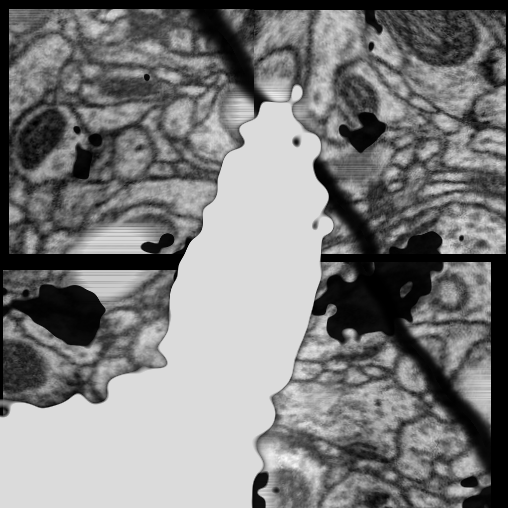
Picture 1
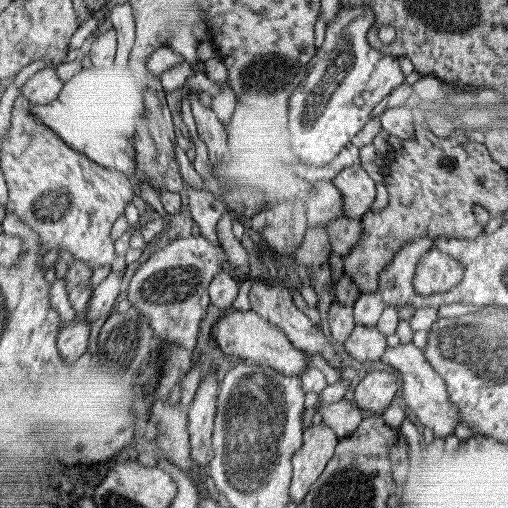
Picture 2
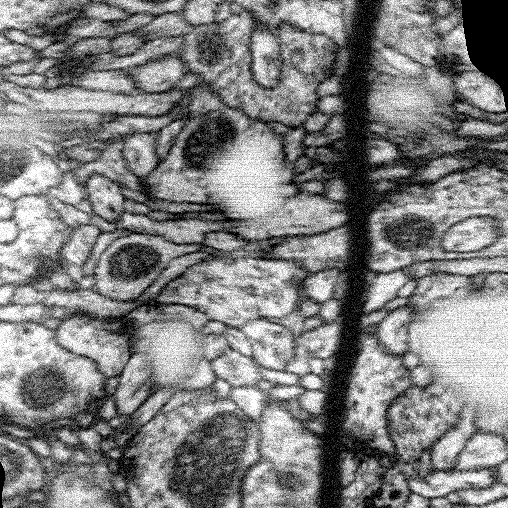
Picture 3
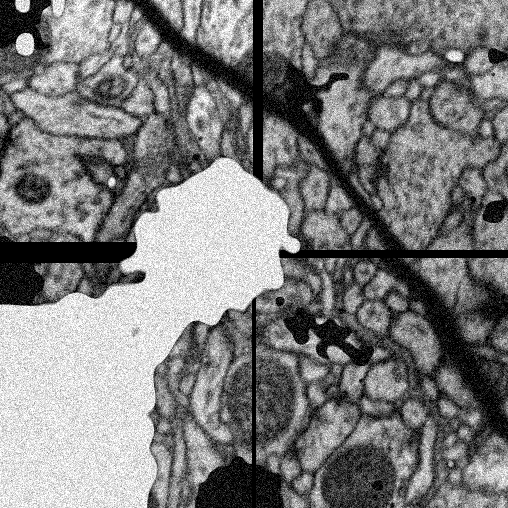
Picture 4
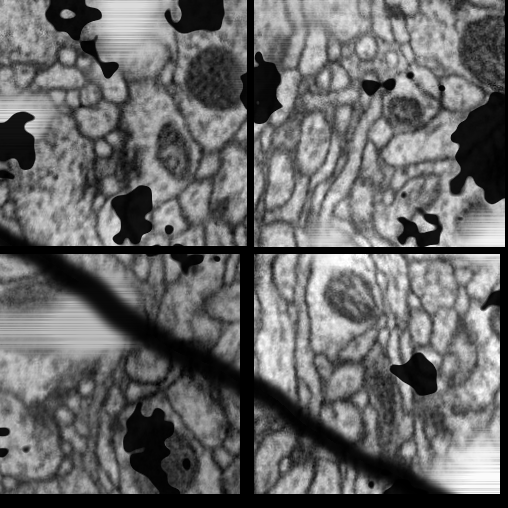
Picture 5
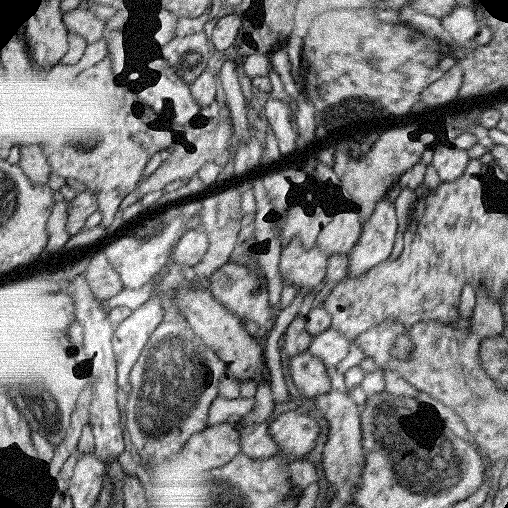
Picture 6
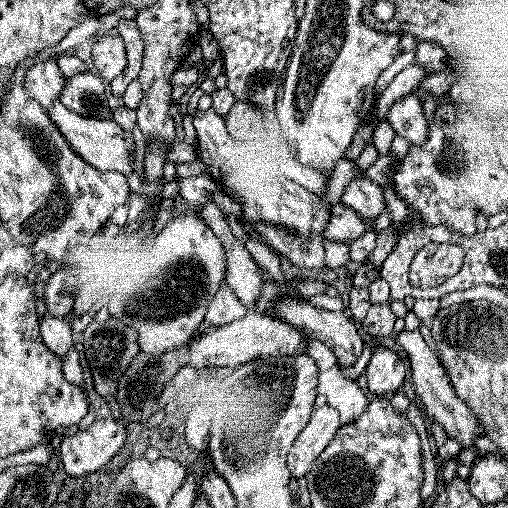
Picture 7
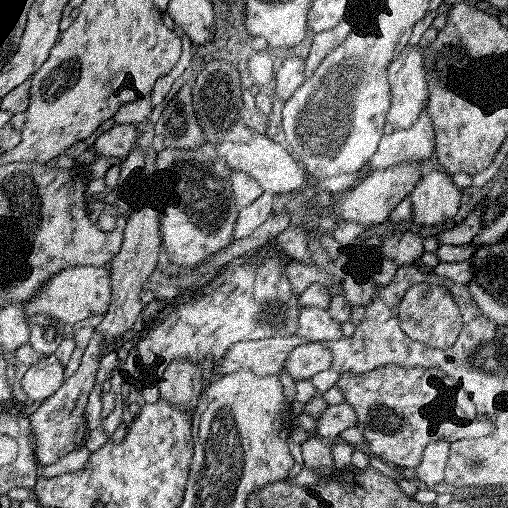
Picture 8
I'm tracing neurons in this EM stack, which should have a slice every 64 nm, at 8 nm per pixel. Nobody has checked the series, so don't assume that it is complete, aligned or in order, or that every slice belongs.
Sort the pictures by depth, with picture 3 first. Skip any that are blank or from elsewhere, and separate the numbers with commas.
3, 1, 5, 4, 6, 2, 7, 8

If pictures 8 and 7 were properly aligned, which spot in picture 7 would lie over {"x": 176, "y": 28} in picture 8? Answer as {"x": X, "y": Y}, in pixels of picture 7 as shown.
{"x": 72, "y": 429}

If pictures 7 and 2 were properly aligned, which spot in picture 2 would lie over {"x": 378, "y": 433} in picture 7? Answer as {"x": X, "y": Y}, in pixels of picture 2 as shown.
{"x": 373, "y": 445}

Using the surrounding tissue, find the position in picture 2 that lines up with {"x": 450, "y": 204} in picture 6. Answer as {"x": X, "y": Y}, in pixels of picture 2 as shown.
{"x": 415, "y": 152}

